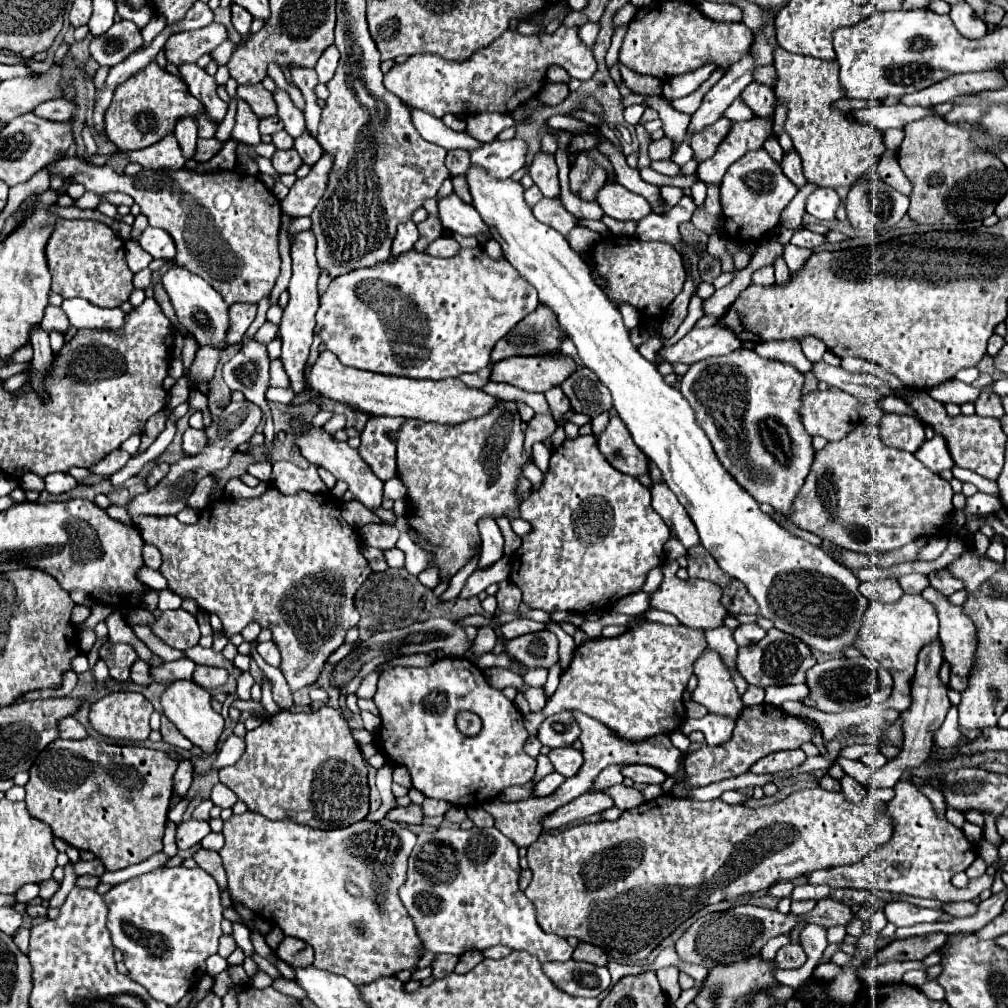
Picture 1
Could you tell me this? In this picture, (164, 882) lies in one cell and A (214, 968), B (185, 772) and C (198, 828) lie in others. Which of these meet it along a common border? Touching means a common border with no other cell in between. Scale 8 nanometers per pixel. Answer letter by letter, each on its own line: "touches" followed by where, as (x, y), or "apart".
A: touches (206, 959)
B: apart
C: apart

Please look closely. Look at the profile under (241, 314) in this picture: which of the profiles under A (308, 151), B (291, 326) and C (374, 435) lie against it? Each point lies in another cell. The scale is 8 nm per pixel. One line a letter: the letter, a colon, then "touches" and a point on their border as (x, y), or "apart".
A: apart
B: apart
C: apart

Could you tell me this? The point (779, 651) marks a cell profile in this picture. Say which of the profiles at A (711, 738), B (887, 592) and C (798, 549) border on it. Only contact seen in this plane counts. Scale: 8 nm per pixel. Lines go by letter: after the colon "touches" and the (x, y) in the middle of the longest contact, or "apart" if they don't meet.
A: apart
B: apart
C: touches (794, 636)

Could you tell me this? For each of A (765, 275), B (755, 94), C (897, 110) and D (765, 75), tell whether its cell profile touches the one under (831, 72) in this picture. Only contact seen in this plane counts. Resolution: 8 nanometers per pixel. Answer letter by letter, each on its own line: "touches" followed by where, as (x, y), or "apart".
A: apart
B: touches (773, 96)
C: touches (865, 122)
D: touches (775, 75)

